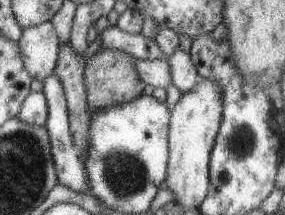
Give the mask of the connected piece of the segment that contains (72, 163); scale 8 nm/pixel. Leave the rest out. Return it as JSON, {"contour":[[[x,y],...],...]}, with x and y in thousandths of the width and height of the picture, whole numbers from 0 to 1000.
{"contour":[[[189,330],[175,349],[165,349],[144,381],[151,386],[144,428],[158,451],[168,512],[165,558],[151,591],[172,637],[186,763],[204,828],[200,856],[232,860],[256,888],[291,898],[291,888],[305,879],[305,819],[274,735],[270,698],[256,693],[253,642],[239,600],[239,540],[232,526],[232,474],[218,391]]]}

